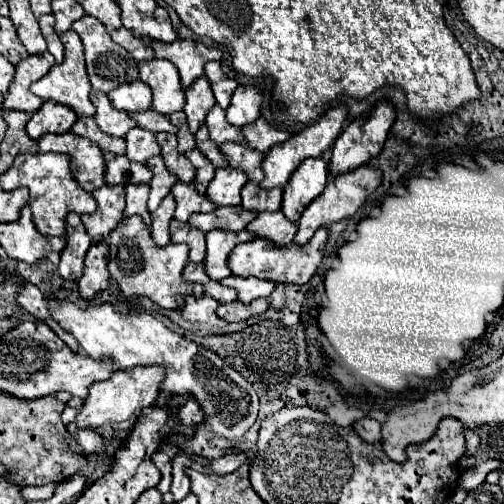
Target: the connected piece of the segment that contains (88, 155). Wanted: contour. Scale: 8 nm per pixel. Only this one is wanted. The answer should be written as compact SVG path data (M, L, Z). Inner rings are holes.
M71 131L63 135L43 135L39 141L41 153L65 153L71 157L71 169L75 181L87 193L103 187L103 153L99 147L83 137L75 137Z

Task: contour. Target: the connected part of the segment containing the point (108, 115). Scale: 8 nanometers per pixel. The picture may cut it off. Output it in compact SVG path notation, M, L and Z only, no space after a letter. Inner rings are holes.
M91 91L91 101L97 107L95 121L97 121L97 125L101 127L103 133L107 133L111 137L125 137L125 133L129 129L137 127L137 123L125 111L117 111L117 109L111 107L105 93Z

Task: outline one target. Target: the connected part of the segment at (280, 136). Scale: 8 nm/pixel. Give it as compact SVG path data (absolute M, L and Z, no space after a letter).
M259 117L255 123L243 127L243 135L245 135L245 145L249 149L261 151L261 153L267 153L273 145L279 145L289 139L287 131L269 127L263 117Z

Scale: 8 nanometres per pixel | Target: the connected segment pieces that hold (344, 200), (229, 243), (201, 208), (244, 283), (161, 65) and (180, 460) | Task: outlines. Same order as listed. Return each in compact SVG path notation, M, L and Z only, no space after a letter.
M363 165L363 167L359 167L351 173L329 177L325 191L315 201L311 201L311 205L305 207L305 211L299 219L299 229L297 229L297 235L295 235L293 243L295 245L305 245L319 227L329 227L333 223L339 223L343 219L353 217L357 213L357 209L365 203L365 199L377 189L379 183L381 183L381 173L371 169L369 165Z
M211 231L205 235L207 241L207 255L205 255L205 271L213 281L221 281L223 277L229 277L231 271L227 267L229 253L239 243L235 233L223 233L223 231Z
M175 183L171 189L171 195L175 197L175 219L187 221L193 213L207 213L213 211L215 205L207 201L207 197L197 197L193 183Z
M235 277L235 289L237 289L237 301L243 303L251 303L253 299L259 297L269 297L269 293L275 289L275 285L271 285L269 281L257 279L257 277Z
M151 59L147 63L139 63L139 73L141 81L153 91L153 109L157 113L171 115L183 109L183 87L179 81L179 73L171 61Z
M175 457L173 459L173 481L171 481L171 489L169 489L175 503L183 501L189 493L189 479L183 473L183 467L195 467L195 465L191 465L191 461L187 461L187 457Z

